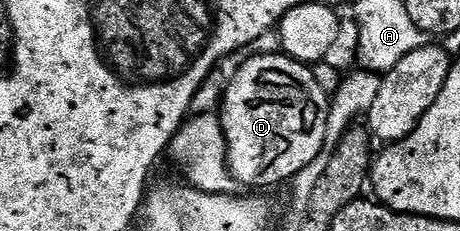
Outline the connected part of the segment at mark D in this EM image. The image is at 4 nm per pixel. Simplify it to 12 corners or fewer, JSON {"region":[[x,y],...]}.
{"region":[[285,53],[252,56],[222,94],[226,161],[246,189],[325,143],[331,96]]}

